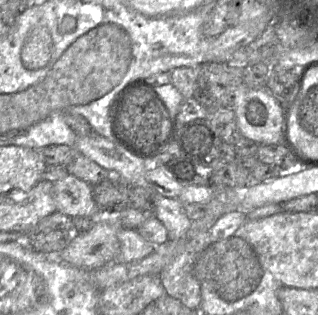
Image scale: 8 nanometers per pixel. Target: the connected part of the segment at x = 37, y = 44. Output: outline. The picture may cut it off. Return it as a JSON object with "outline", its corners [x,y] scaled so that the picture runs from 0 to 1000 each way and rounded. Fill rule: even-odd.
{"outline":[[[142,83],[107,86],[66,156],[66,194],[88,222],[135,216],[157,194],[170,137],[157,98]]]}

